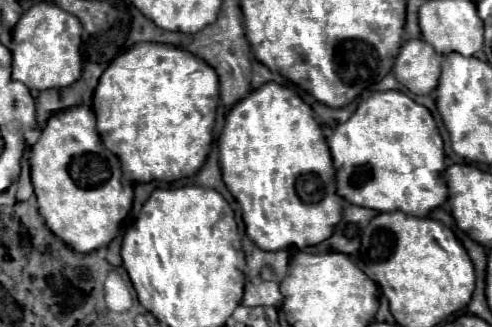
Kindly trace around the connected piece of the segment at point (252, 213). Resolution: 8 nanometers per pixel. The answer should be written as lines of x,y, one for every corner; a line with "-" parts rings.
267,82
261,88
253,90
247,98
239,100
233,110
227,114
223,132
218,139
219,147
219,165
223,172
223,180
227,184
227,188
231,190
231,194
235,196
235,200
241,204
243,210
243,222
247,228
247,236
261,248
261,250
283,250
289,246
295,246
299,250
307,248
307,246
315,246
321,244
323,240
327,240
333,234
333,228
337,226
337,222
341,220
341,210
343,210
343,198
337,196
337,186
335,186
335,168
331,162
331,154
329,154
329,146
325,142
325,136
321,132
321,126
317,124
317,120
313,118
313,110
309,104
305,104
291,88
275,84
275,82

